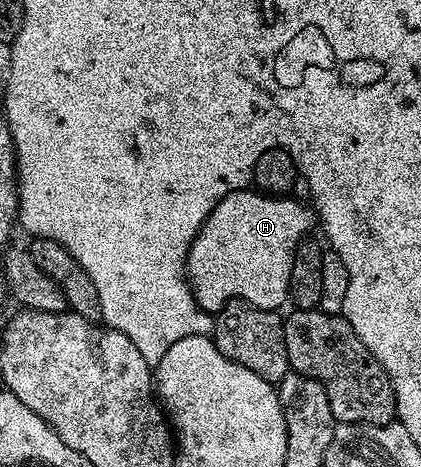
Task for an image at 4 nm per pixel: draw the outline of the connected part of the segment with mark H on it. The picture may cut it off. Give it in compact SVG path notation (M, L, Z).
M243 190L233 192L216 205L215 208L206 215L206 220L202 223L202 229L196 234L196 238L190 243L190 249L186 255L186 279L190 281L190 289L196 298L196 302L204 311L216 314L223 308L229 300L246 300L252 306L257 308L269 308L271 310L281 309L282 303L287 303L290 294L290 279L292 278L292 262L299 244L307 239L306 231L310 228L310 223L315 223L316 216L309 207L306 208L298 200L290 200L294 198L279 198L269 194L263 194L257 190Z

